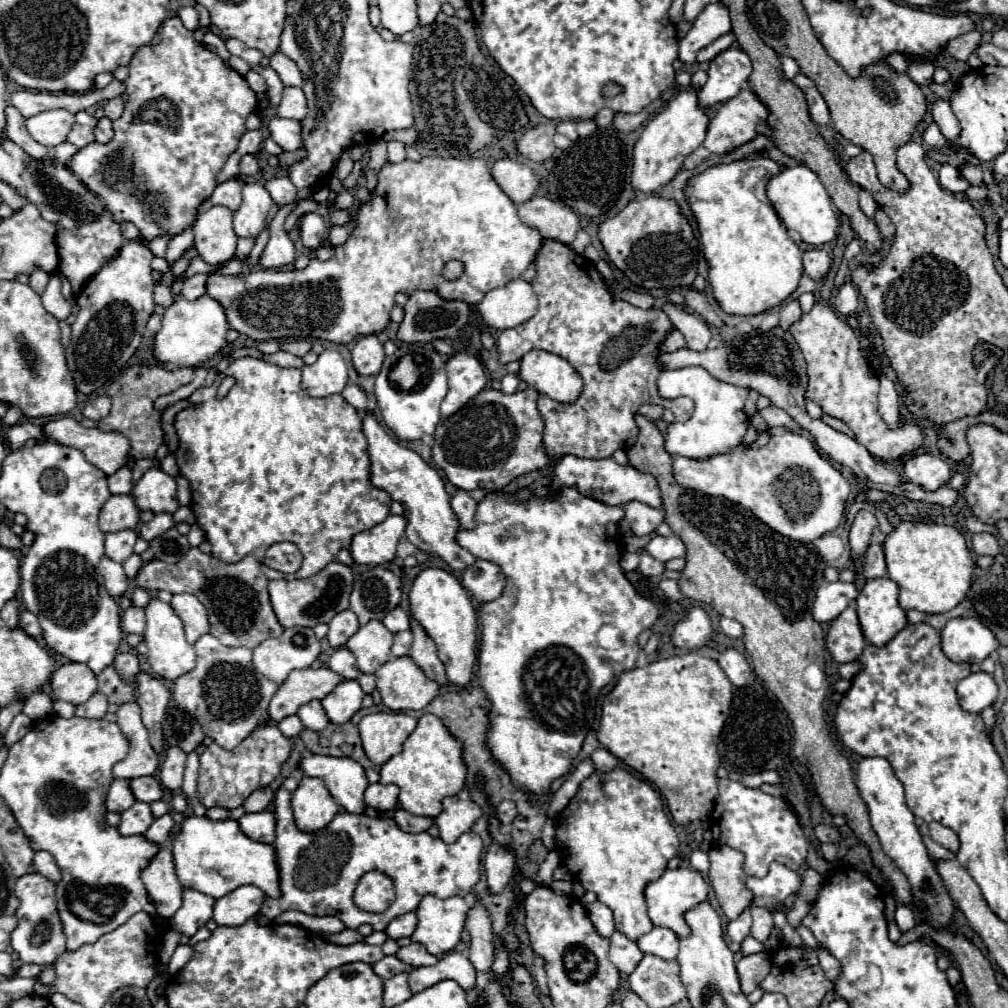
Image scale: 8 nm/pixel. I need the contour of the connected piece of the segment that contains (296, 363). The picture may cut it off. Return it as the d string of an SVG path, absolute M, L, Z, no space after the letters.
M278 350L276 354L266 354L264 360L272 362L272 364L278 364L282 368L302 368L304 366L304 362L298 356L290 354L290 352L284 352L284 350Z

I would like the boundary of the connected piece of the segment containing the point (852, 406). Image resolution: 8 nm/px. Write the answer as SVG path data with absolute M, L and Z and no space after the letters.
M814 304L802 320L790 328L794 340L798 342L806 364L808 364L808 390L806 398L814 400L824 414L840 418L854 432L856 440L878 460L892 462L900 456L916 450L922 444L922 430L914 422L900 424L900 428L890 430L878 414L878 376L868 366L860 352L858 334L834 314L832 308L824 304Z

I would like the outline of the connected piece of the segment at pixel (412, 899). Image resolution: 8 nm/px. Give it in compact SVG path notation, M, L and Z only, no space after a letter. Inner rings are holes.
M280 788L274 798L276 840L272 846L278 856L282 898L266 898L260 912L270 920L286 910L298 910L308 916L336 916L346 924L346 928L352 930L356 930L360 924L370 924L374 930L386 930L392 918L416 910L426 894L434 894L438 898L466 896L480 878L483 844L480 836L474 832L466 832L456 842L446 844L426 832L402 832L392 818L370 818L346 812L342 812L342 826L328 826L328 830L324 828L314 834L300 832L292 818L290 800L292 792L286 788ZM312 842L314 848L308 848ZM372 870L378 870L394 880L396 898L390 908L380 914L360 910L354 902L358 880Z

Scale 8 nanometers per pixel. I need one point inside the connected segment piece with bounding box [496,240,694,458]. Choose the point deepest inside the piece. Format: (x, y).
(614, 346)

